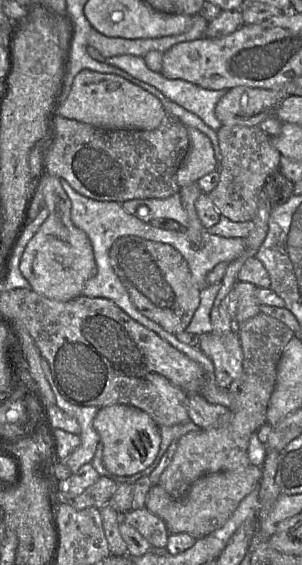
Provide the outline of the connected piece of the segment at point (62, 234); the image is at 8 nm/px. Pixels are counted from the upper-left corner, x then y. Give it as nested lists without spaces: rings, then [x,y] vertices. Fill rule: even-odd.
[[[47,170],[41,186],[49,216],[26,246],[20,261],[20,271],[31,289],[38,294],[55,301],[70,301],[82,295],[86,283],[97,273],[92,244],[85,232],[77,228],[71,220],[71,201],[60,179],[49,175]]]

